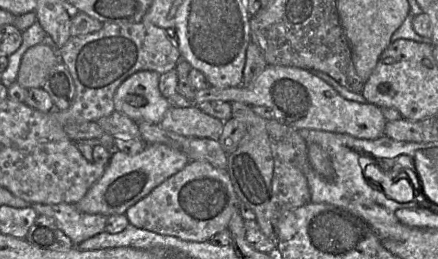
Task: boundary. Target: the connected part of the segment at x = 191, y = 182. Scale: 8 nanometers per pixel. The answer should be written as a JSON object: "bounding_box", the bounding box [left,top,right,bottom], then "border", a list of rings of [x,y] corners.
{"bounding_box":[125,161,238,242],"border":[[[190,161],[182,170],[154,188],[147,196],[125,212],[130,225],[181,240],[209,242],[217,234],[228,230],[233,214],[238,211],[238,198],[227,170],[208,162]]]}

